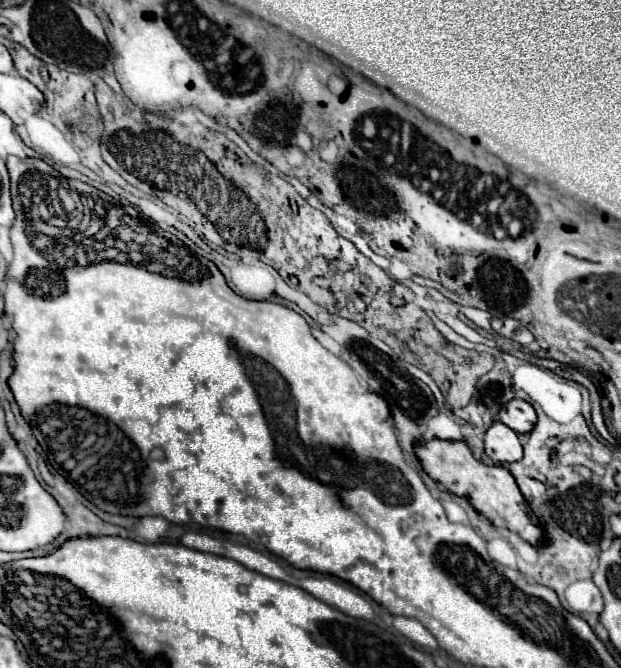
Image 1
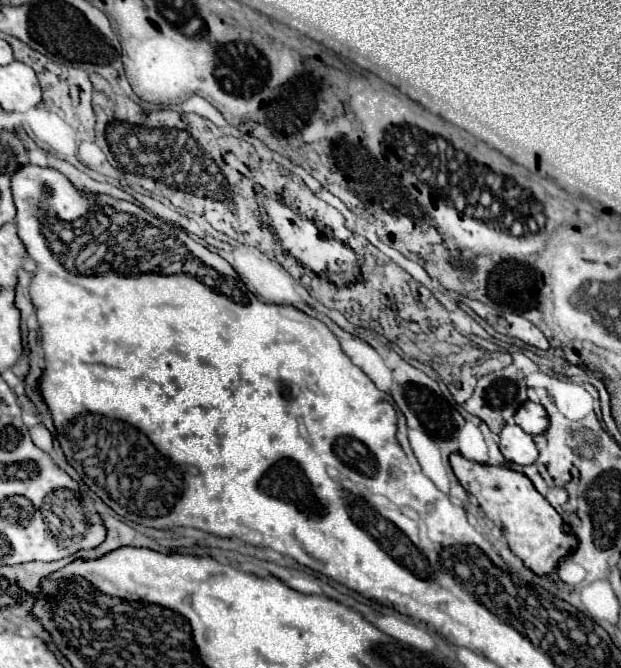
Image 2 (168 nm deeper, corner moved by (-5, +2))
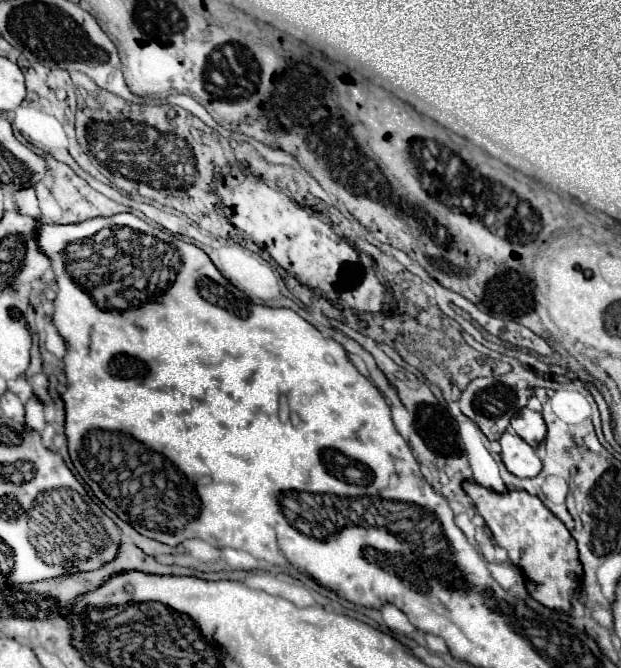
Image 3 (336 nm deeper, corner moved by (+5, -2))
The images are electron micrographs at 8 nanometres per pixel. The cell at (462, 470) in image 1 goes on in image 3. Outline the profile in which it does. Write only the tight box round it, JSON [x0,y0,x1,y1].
[463,480,583,610]

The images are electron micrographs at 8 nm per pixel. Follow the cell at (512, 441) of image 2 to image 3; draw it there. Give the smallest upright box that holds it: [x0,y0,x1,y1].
[499,430,541,478]

